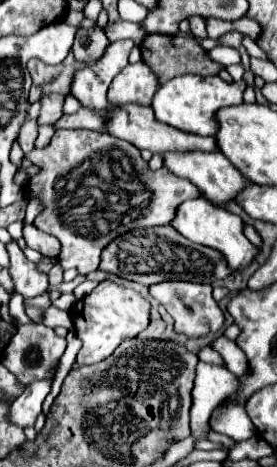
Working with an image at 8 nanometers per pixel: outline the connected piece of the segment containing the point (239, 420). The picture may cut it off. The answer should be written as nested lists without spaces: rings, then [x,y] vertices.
[[[223,405],[217,409],[219,417],[215,417],[211,421],[211,429],[217,433],[223,433],[227,437],[231,437],[235,443],[241,443],[249,437],[255,435],[255,427],[251,425],[251,419],[245,413],[243,405]]]

